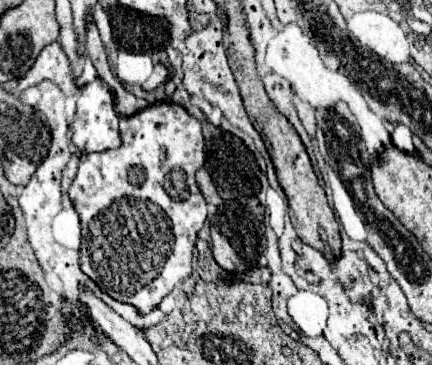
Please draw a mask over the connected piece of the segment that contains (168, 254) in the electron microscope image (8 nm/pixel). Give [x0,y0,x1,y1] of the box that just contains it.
[68,102,208,314]

